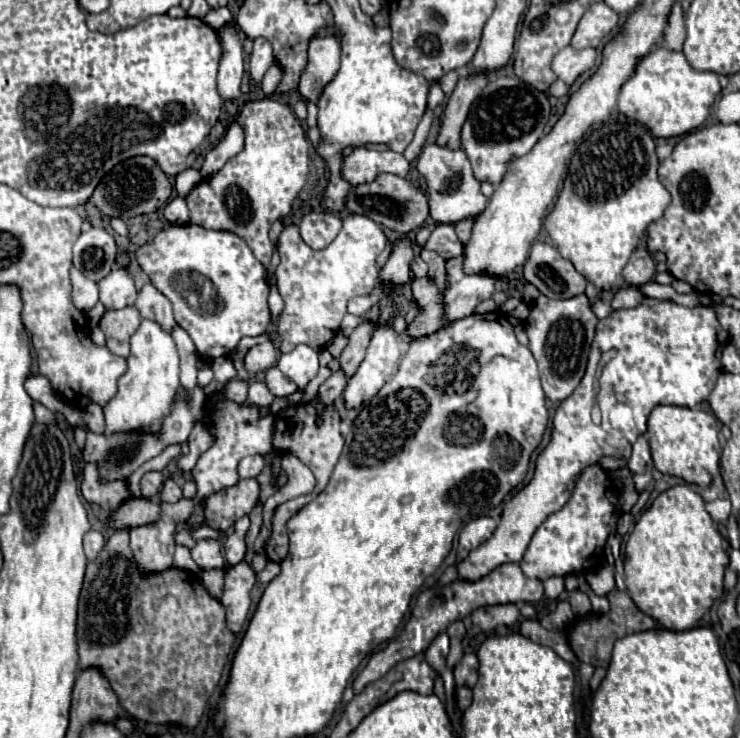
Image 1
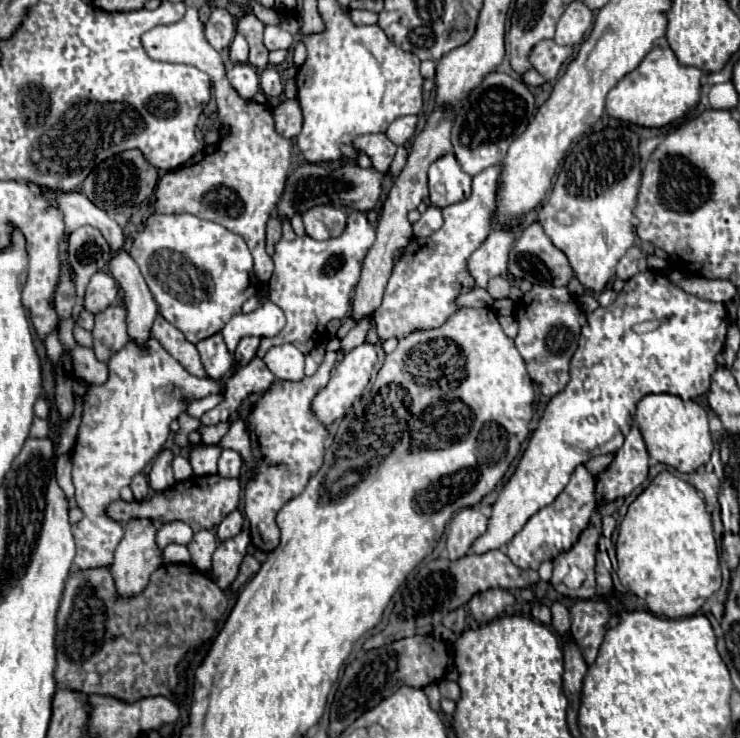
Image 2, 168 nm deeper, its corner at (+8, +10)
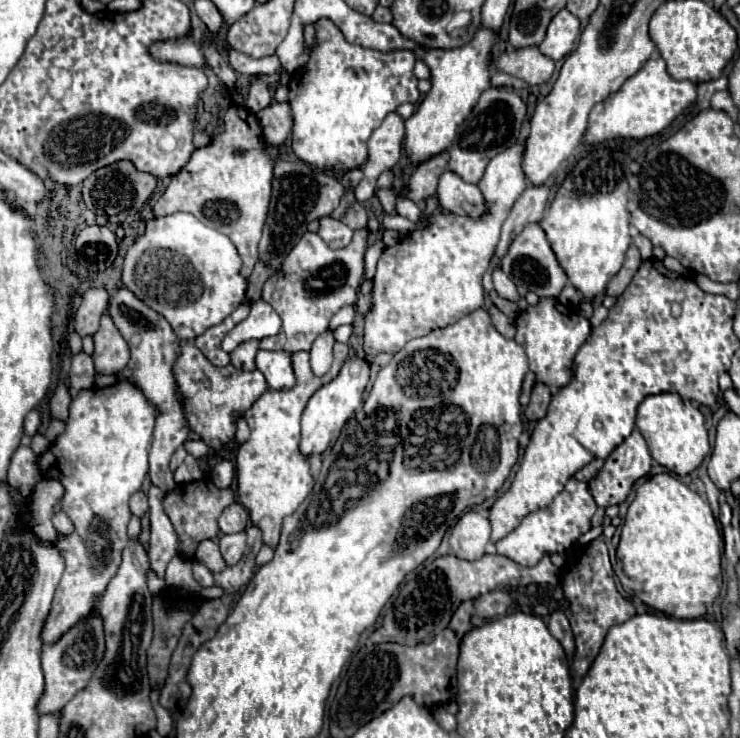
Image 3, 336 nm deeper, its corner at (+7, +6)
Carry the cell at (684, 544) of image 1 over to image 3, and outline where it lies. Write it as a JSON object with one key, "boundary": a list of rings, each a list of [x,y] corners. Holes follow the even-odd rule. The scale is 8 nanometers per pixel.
{"boundary":[[[657,474],[637,488],[637,496],[629,504],[621,542],[617,546],[615,574],[619,576],[623,590],[639,596],[647,606],[673,618],[701,618],[707,612],[707,604],[713,604],[721,590],[721,542],[709,504],[671,474]]]}

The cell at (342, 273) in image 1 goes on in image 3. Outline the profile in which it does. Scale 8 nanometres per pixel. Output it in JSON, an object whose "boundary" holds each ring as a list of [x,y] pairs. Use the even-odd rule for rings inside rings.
{"boundary":[[[357,230],[353,242],[343,250],[329,250],[327,244],[315,234],[305,232],[295,248],[287,254],[283,270],[273,274],[265,286],[261,298],[273,306],[281,318],[281,332],[277,340],[277,350],[289,354],[299,350],[309,350],[313,340],[329,328],[333,314],[347,306],[355,304],[357,290],[363,282],[363,256],[367,250],[367,230]]]}

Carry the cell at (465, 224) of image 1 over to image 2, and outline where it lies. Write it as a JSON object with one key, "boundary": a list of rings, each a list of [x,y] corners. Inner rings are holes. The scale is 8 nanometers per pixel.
{"boundary":[[[490,166],[490,168],[482,170],[480,174],[476,174],[472,178],[470,198],[466,198],[464,202],[442,208],[444,226],[428,238],[414,238],[410,242],[410,246],[406,248],[404,256],[400,258],[400,262],[394,264],[382,304],[374,314],[376,330],[382,340],[386,340],[390,336],[402,338],[414,330],[428,330],[428,328],[442,326],[442,322],[446,322],[446,318],[450,318],[450,314],[454,314],[454,310],[456,310],[456,304],[454,304],[456,296],[474,288],[474,280],[470,278],[470,274],[466,274],[466,258],[488,238],[488,234],[492,230],[490,218],[494,214],[492,212],[494,210],[494,192],[496,192],[498,180],[500,180],[500,166]]]}

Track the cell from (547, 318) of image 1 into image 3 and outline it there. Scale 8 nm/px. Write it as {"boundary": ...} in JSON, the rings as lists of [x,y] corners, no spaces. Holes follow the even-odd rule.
{"boundary":[[[541,298],[537,306],[529,306],[527,312],[517,318],[515,342],[525,348],[529,358],[529,368],[535,372],[537,380],[551,386],[551,390],[567,386],[573,376],[573,358],[577,350],[585,344],[591,334],[591,324],[587,318],[579,316],[573,308],[563,306],[557,298]]]}

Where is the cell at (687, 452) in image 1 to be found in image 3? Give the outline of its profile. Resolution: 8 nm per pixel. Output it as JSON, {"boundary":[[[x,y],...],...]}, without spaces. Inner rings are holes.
{"boundary":[[[663,392],[647,396],[637,408],[637,428],[643,434],[653,460],[679,476],[691,474],[711,450],[703,414],[691,401],[681,400],[679,394]]]}

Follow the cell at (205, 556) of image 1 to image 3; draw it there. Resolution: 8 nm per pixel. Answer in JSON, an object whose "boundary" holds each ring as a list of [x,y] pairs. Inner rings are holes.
{"boundary":[[[203,540],[199,544],[197,554],[195,554],[195,560],[201,562],[203,566],[207,566],[213,574],[217,574],[217,572],[221,572],[221,570],[227,568],[227,564],[225,564],[225,560],[223,560],[223,556],[219,552],[217,542],[213,542],[213,540]]]}

